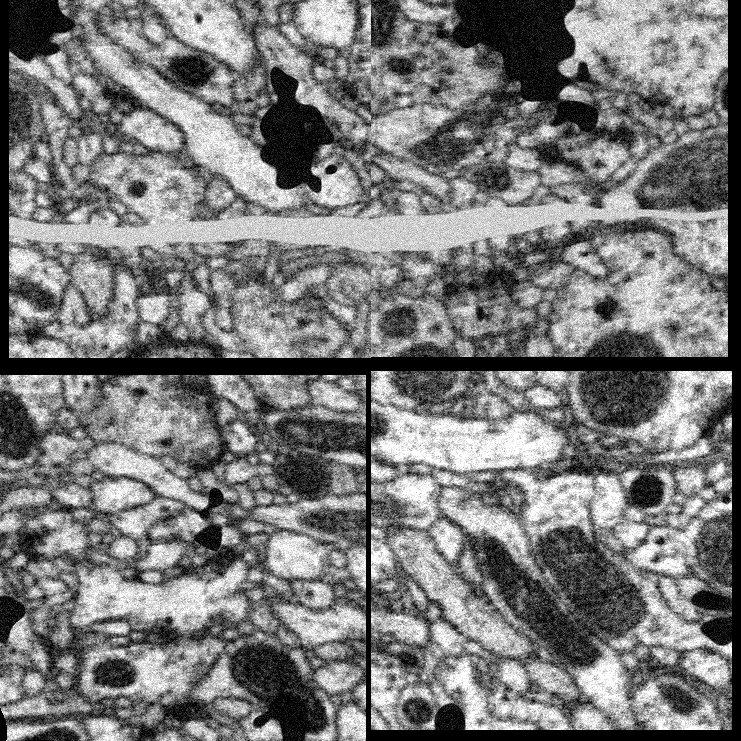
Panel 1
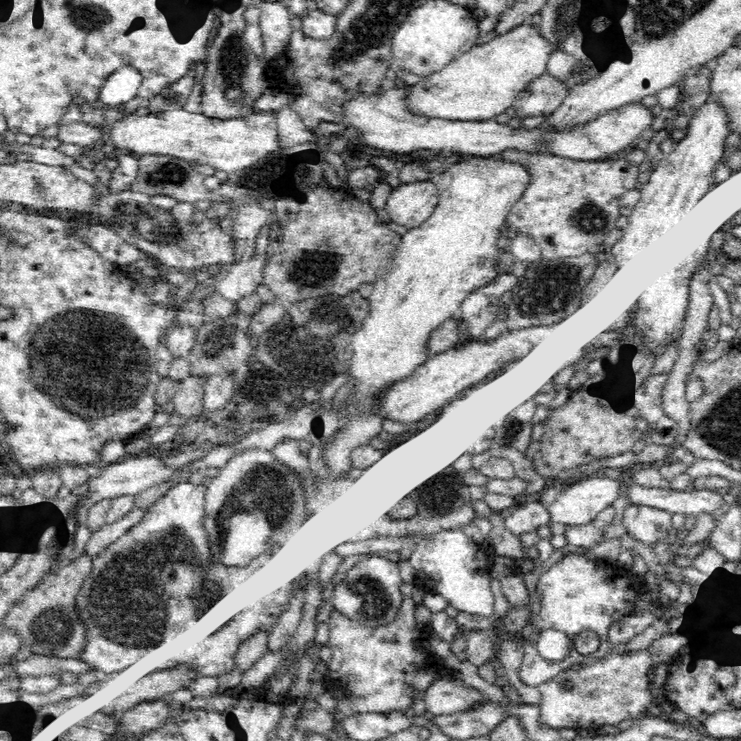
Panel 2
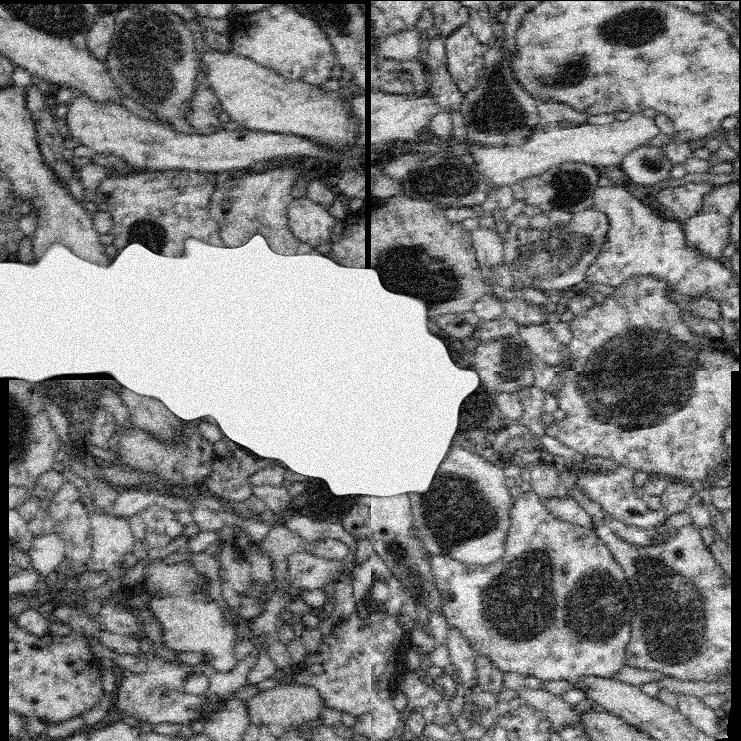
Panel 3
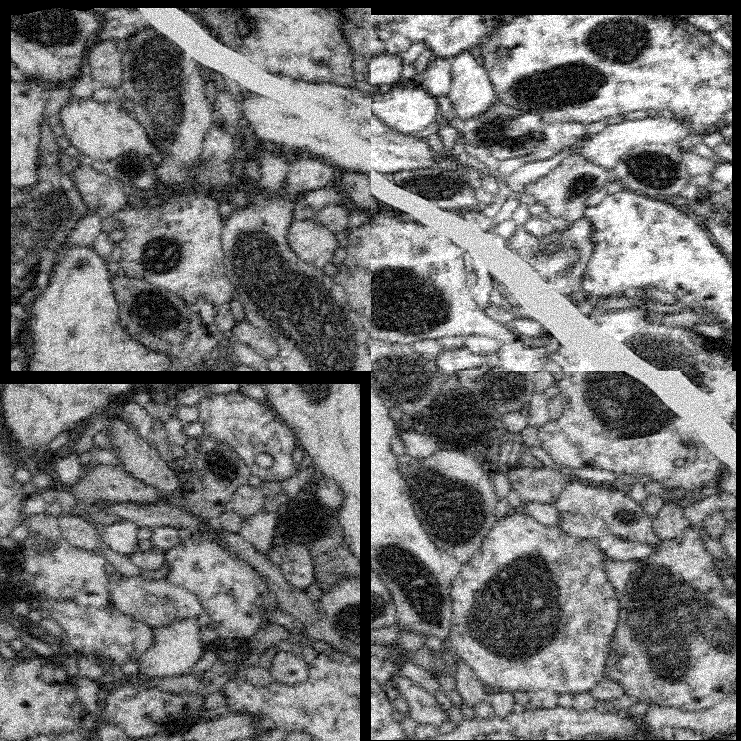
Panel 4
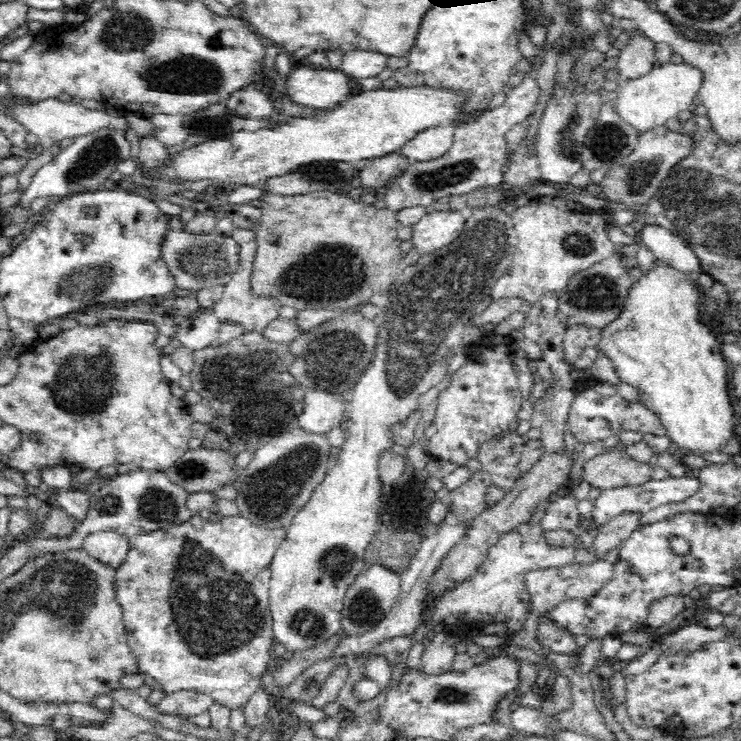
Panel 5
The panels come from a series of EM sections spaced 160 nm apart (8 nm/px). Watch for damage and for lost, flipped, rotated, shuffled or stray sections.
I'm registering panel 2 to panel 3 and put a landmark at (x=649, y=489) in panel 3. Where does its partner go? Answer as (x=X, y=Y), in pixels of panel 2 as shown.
(x=78, y=485)

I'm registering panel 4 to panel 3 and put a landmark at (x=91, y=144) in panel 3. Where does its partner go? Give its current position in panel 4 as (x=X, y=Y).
(x=98, y=160)

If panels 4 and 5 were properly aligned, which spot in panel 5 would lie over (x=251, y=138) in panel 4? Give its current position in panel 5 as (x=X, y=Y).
(x=492, y=122)

